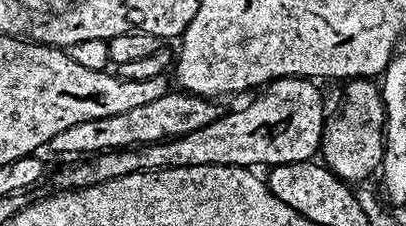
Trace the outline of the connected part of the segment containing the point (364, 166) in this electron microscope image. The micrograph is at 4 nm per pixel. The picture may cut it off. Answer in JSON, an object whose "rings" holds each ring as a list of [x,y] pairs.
{"rings":[[[367,77],[350,80],[346,84],[347,100],[343,108],[332,119],[330,116],[323,128],[322,162],[344,181],[367,179],[374,171],[376,174],[381,163],[380,154],[377,151],[375,154],[375,145],[384,142],[385,129],[382,124],[373,123],[373,119],[382,120],[385,112],[380,88],[371,83],[374,82]]]}

